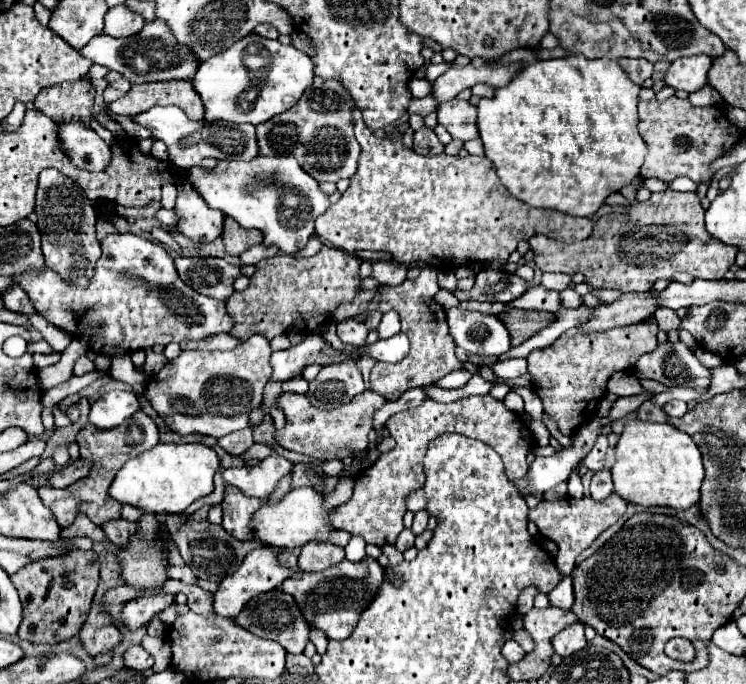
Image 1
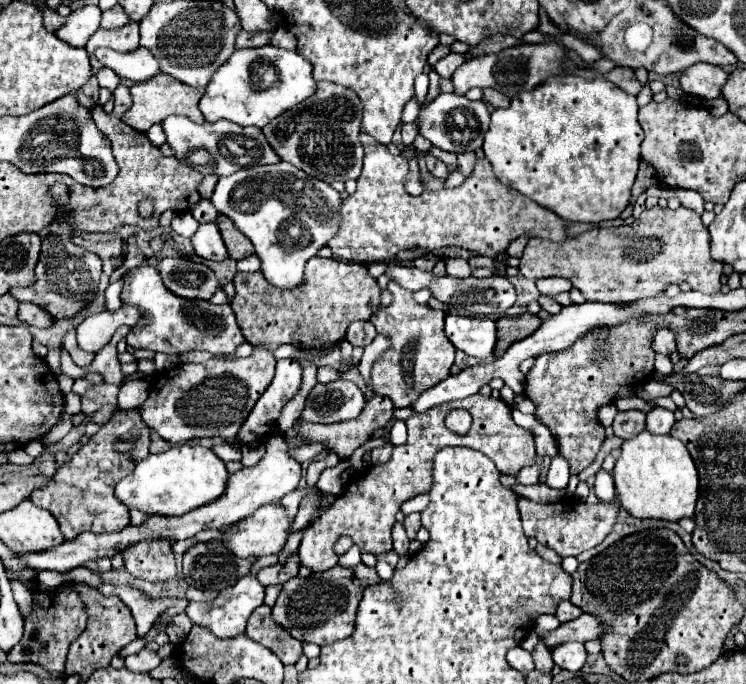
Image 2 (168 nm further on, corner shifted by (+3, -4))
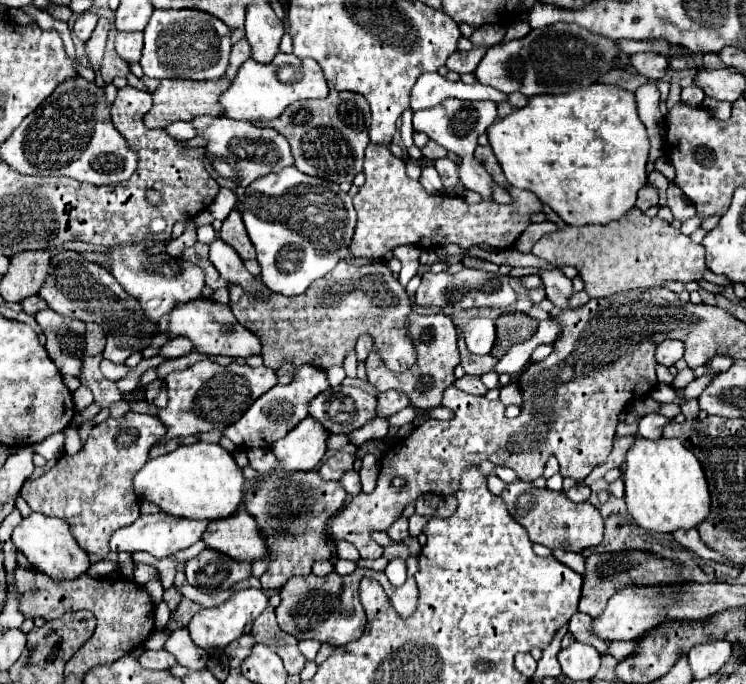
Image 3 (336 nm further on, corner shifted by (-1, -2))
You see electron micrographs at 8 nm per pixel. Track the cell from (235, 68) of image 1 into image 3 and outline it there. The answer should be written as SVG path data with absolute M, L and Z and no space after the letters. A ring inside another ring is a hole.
M278 52L274 60L268 64L260 64L254 58L248 58L236 72L236 78L230 82L228 90L222 92L220 104L224 108L224 116L228 118L270 122L278 118L292 102L306 98L326 98L326 96L328 96L328 84L316 60L308 58L300 60L294 54Z

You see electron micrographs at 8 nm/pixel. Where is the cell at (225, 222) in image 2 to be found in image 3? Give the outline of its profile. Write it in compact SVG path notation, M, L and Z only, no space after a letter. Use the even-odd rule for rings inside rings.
M232 210L232 212L228 214L228 218L226 218L224 224L222 224L220 238L222 238L226 244L230 244L230 246L238 252L238 256L240 256L242 260L252 260L252 258L256 256L254 246L252 246L248 234L246 234L246 228L244 228L244 222L242 222L240 212Z

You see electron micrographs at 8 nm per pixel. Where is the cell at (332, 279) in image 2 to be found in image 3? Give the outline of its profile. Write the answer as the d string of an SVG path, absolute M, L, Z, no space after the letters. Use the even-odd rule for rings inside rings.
M340 262L334 272L316 280L304 294L294 298L282 298L282 294L276 294L276 292L268 294L268 298L252 298L252 294L244 294L242 286L228 286L228 290L230 290L230 308L234 316L238 318L242 326L246 326L250 332L254 332L260 338L262 360L264 360L264 366L268 368L278 370L282 362L286 360L292 360L296 368L310 364L322 370L334 364L342 364L344 356L350 350L354 350L354 344L362 332L372 334L376 350L380 352L382 360L386 362L390 370L404 372L408 370L408 366L412 366L412 362L416 362L412 340L402 328L406 322L406 316L412 312L408 294L400 286L400 282L392 276L392 272L380 262L372 262L366 266L346 266Z

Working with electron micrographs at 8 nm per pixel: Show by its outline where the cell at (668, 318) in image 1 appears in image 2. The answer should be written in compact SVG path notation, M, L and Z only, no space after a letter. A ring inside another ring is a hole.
M666 328L658 330L658 334L654 336L654 342L652 342L652 350L658 354L664 354L664 356L670 356L672 352L676 352L676 338L672 336L672 332L668 332Z

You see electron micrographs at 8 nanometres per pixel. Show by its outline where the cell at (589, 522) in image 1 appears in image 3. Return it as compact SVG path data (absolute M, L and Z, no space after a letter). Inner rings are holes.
M512 482L502 492L510 514L526 528L532 542L538 542L550 550L562 548L570 552L582 552L594 548L604 538L604 518L590 502L570 502L562 492L552 492L548 488L536 488L530 482Z

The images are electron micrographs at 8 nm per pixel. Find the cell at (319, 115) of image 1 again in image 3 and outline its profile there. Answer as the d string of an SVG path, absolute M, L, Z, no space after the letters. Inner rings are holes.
M330 90L324 100L298 100L290 104L280 118L276 118L270 128L280 132L292 148L294 164L304 174L332 180L332 182L352 182L364 164L364 148L368 146L368 122L370 110L362 94Z

